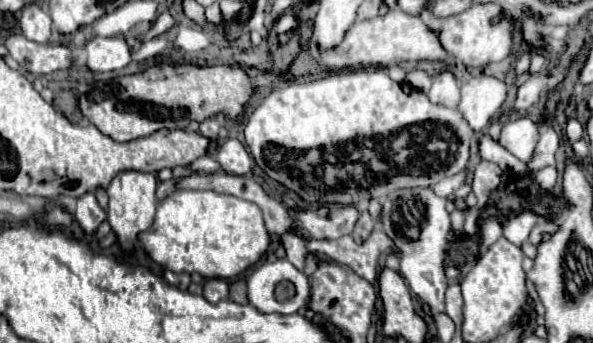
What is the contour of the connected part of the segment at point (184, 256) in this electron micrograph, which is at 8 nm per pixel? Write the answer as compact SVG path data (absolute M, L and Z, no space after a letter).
M177 189L175 193L171 193L163 201L159 201L155 221L149 231L139 233L139 243L143 243L143 249L155 263L163 265L169 271L201 273L207 279L209 277L233 279L261 259L261 255L269 247L269 233L263 225L261 209L251 201L243 201L243 199L231 197L231 195L221 195L215 191Z

